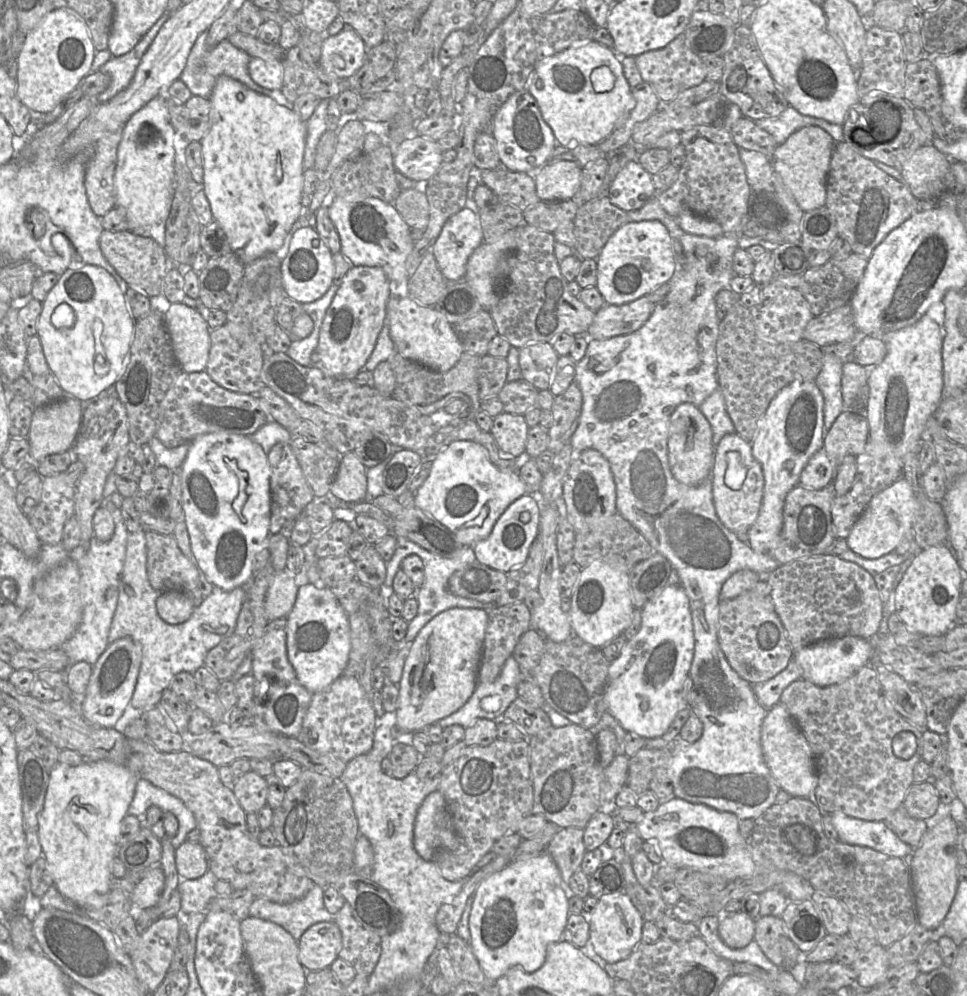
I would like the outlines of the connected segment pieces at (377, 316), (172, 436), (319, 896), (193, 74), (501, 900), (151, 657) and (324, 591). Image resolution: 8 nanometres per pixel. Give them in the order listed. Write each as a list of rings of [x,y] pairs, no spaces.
[[[352,266],[349,269],[327,309],[320,329],[317,346],[320,361],[316,365],[317,368],[322,369],[328,376],[349,380],[354,380],[365,368],[384,325],[387,303],[391,297],[390,282],[384,270],[378,266]]]
[[[182,371],[160,404],[155,437],[171,449],[191,443],[200,435],[217,431],[252,437],[269,422],[270,416],[261,408],[258,395],[227,390],[215,383],[207,371]]]
[[[317,884],[302,898],[288,903],[276,903],[256,897],[249,907],[249,915],[281,926],[296,941],[313,924],[333,920],[333,915],[324,906],[323,888]]]
[[[204,31],[198,36],[188,56],[186,66],[180,76],[180,79],[189,88],[192,95],[210,98],[217,79],[221,75],[225,75],[239,81],[255,92],[271,97],[280,105],[293,108],[294,103],[291,103],[286,99],[281,89],[268,90],[257,85],[257,83],[253,81],[248,70],[251,57],[247,53],[233,46],[228,39],[225,39],[216,46],[209,48],[206,41],[207,35],[208,32]]]
[[[546,850],[533,854],[517,854],[514,859],[511,860],[502,870],[484,879],[478,885],[475,891],[471,912],[469,915],[470,946],[484,975],[488,979],[497,980],[501,976],[505,975],[506,972],[511,968],[522,968],[527,973],[533,973],[538,970],[545,962],[548,945],[555,944],[559,940],[563,939],[563,931],[569,916],[567,905],[567,899],[569,896],[569,891],[563,889],[563,882],[557,865]]]
[[[141,530],[129,533],[126,557],[120,579],[118,603],[107,641],[108,645],[110,645],[117,639],[129,637],[138,645],[141,653],[139,674],[130,705],[115,726],[115,729],[122,733],[125,727],[135,719],[142,718],[143,713],[148,708],[159,705],[162,692],[169,688],[171,680],[176,674],[179,672],[190,672],[194,674],[197,669],[204,665],[208,651],[233,633],[239,612],[246,597],[246,592],[243,587],[225,591],[218,586],[214,586],[211,594],[199,606],[195,607],[191,617],[187,621],[177,625],[168,624],[159,616],[156,608],[158,595],[159,592],[151,586],[148,579],[146,532]]]
[[[308,583],[299,586],[293,609],[287,618],[287,655],[299,682],[310,692],[326,690],[336,679],[343,675],[348,664],[351,650],[349,618],[335,595],[329,588],[318,588]]]

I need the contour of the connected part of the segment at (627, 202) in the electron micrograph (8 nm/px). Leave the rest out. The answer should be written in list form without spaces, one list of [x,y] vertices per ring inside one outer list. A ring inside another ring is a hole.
[[[637,160],[621,168],[608,192],[611,203],[625,211],[640,209],[655,195],[652,175]]]

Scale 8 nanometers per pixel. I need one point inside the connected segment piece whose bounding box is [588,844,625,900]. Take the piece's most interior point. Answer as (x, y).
(608, 879)

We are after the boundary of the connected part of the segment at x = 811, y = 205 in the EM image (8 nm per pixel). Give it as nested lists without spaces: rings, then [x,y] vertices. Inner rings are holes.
[[[805,126],[775,149],[771,158],[773,168],[804,212],[826,206],[827,178],[835,144],[822,128]]]

